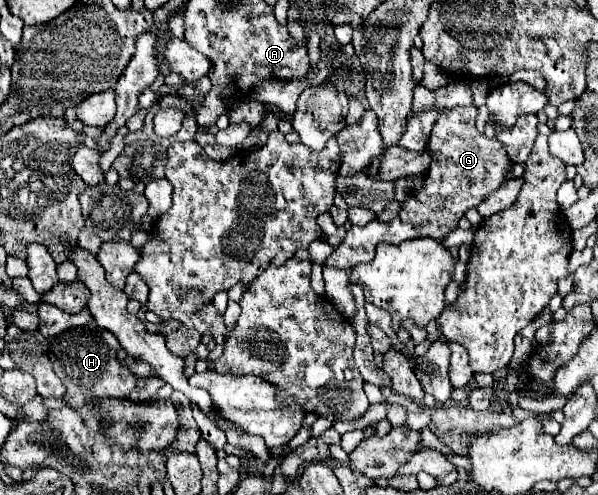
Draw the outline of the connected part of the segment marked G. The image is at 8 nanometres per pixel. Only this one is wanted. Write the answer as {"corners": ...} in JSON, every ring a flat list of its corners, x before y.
{"corners":[[474,106,442,110,436,116,426,146,432,154,432,162,430,168,422,174,422,188,408,192,404,202,400,202,398,216,390,222,372,220,366,226,352,226,346,232,344,242,334,248,334,254,326,260,326,264,350,272,356,264,366,264,374,260,376,246,382,242,402,244,406,240,424,236,444,240,448,232,458,228,458,220,466,214,466,210,476,208,482,198,498,190,500,184,506,180,504,176,510,168,510,160,496,138,486,138,482,132,478,132,477,115,478,108]]}

